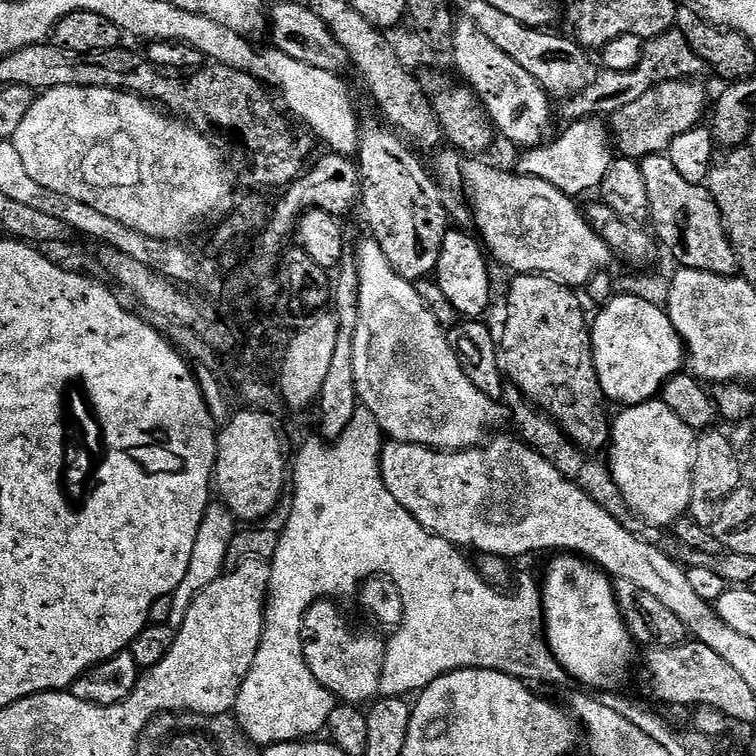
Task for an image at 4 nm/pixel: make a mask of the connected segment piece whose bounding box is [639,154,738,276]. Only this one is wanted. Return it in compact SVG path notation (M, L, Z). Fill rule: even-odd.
M666 154L645 156L639 165L642 178L646 178L646 194L650 194L650 224L655 239L672 251L677 265L714 272L719 276L737 275L736 251L728 237L722 214L707 187L686 182L686 178L674 170L674 162Z

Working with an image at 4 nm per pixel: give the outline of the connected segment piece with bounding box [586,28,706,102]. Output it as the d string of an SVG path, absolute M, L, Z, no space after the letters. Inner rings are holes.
M671 28L643 45L642 58L635 68L630 71L599 69L586 89L588 98L594 98L596 102L622 95L624 92L632 92L632 98L642 98L647 90L662 81L696 78L702 75L700 73L703 70L706 70L703 59L693 54L691 44L684 34L677 28Z

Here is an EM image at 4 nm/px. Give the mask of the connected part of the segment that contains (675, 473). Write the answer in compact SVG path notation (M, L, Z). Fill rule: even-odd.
M660 398L627 405L611 421L610 467L614 482L632 511L654 528L667 529L688 512L697 435L697 429L686 426Z

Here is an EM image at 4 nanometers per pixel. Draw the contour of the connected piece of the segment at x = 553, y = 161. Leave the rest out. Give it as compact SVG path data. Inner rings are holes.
M598 118L577 119L569 123L569 127L560 136L558 134L548 143L525 149L520 154L516 166L517 173L521 176L542 178L573 198L591 189L592 191L597 189L614 159L614 146L609 127L601 122L603 121Z

